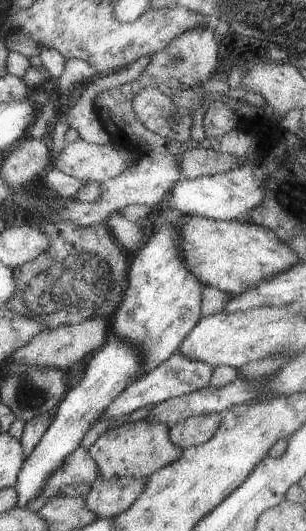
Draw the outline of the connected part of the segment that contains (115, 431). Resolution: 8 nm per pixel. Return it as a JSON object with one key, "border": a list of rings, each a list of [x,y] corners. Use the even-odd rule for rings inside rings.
{"border":[[[141,419],[130,423],[117,423],[109,427],[97,441],[89,447],[89,454],[97,463],[99,479],[113,477],[133,477],[147,479],[153,472],[182,455],[182,448],[170,439],[169,426]]]}

